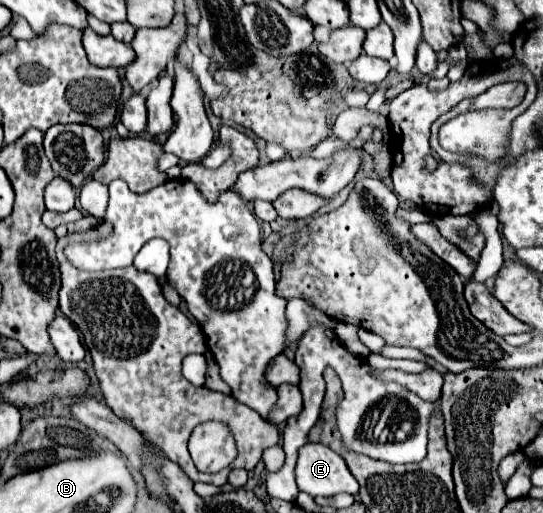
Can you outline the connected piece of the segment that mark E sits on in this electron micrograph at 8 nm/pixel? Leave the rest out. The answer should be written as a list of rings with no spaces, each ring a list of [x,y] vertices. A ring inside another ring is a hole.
[[[307,443],[299,449],[295,475],[299,491],[313,497],[333,497],[337,493],[357,495],[359,491],[359,483],[351,475],[347,463],[323,443]]]

